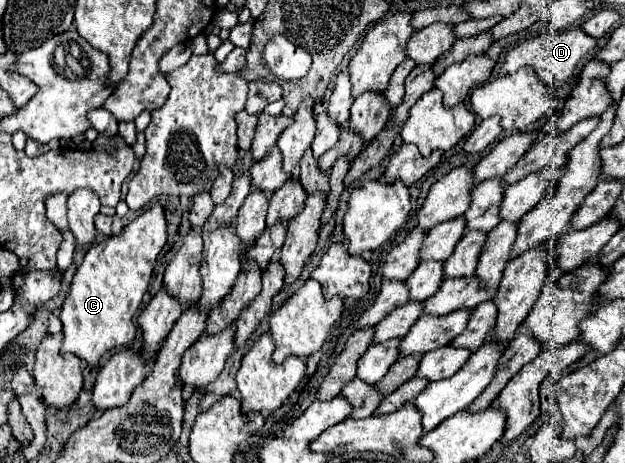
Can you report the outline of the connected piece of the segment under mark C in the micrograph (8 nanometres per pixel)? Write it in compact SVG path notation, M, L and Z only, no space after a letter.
M154 204L134 222L130 222L122 234L104 238L90 246L74 274L70 294L60 312L64 334L62 352L70 352L80 360L96 366L106 352L132 344L136 336L134 316L148 290L156 258L164 244L164 210L160 204Z

